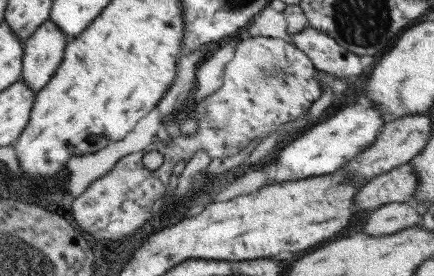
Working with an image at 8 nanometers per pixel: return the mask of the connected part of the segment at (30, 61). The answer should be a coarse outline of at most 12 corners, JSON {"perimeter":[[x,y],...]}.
{"perimeter":[[49,19],[24,41],[21,77],[33,92],[51,80],[67,42]]}

